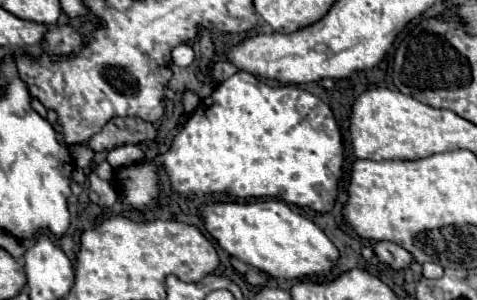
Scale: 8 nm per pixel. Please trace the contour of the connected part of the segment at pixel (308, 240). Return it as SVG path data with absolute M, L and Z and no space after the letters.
M279 199L255 203L213 203L201 207L207 231L233 257L277 279L321 277L331 273L339 259L337 247L331 239L309 219L293 213L288 204Z

